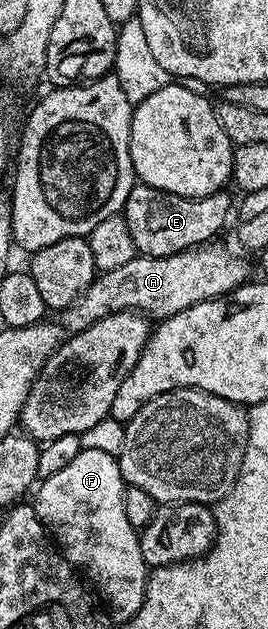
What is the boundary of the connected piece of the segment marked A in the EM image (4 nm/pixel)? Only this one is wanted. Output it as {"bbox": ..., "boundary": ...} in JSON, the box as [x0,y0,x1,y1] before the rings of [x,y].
{"bbox":[61,244,252,335],"boundary":[[[218,244],[199,245],[167,257],[135,255],[132,263],[124,263],[124,267],[116,267],[107,273],[99,272],[82,296],[67,309],[61,310],[63,330],[70,335],[82,333],[109,313],[137,311],[150,319],[171,317],[201,301],[225,297],[233,289],[247,284],[252,274],[245,256],[239,255],[233,248],[225,249]]]}

